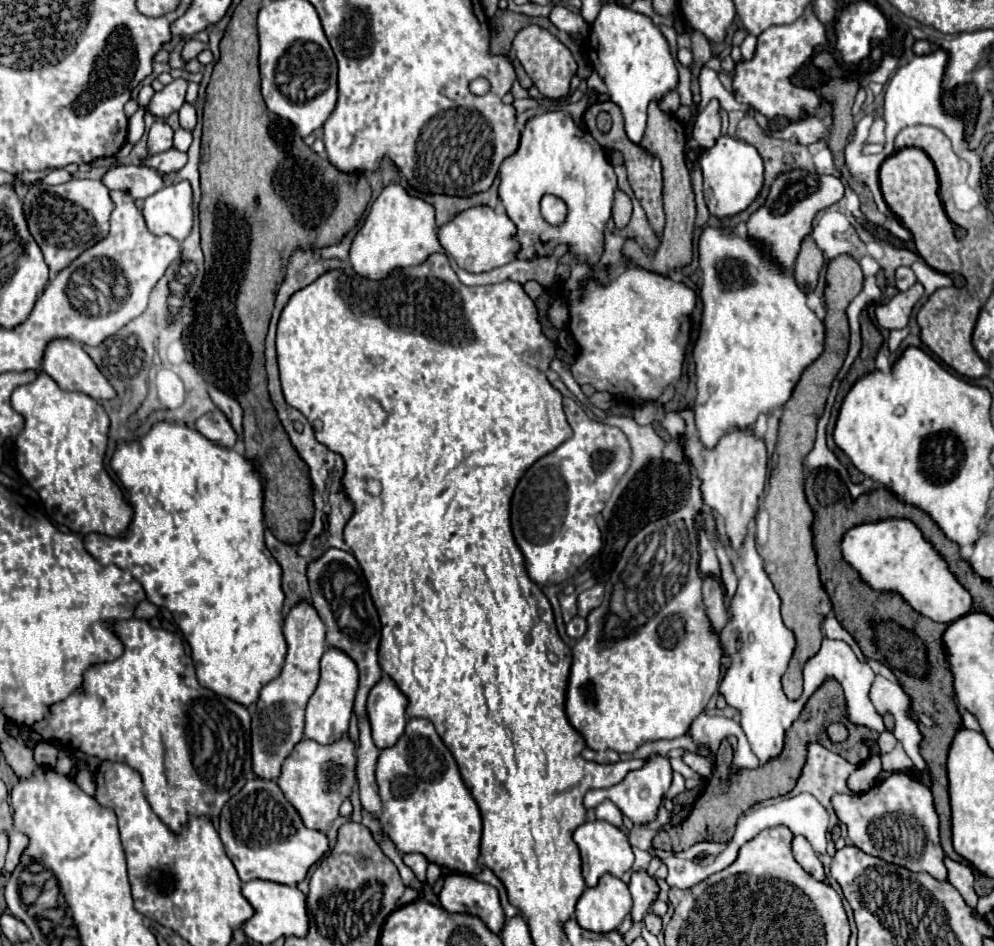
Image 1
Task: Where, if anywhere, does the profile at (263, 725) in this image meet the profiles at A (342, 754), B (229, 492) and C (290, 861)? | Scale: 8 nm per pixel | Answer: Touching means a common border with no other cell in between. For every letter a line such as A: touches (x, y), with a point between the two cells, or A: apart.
A: touches (287, 755)
B: touches (282, 664)
C: touches (266, 778)

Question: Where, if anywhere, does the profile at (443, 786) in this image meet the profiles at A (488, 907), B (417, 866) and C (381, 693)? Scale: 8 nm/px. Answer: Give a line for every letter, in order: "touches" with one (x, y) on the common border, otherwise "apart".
A: touches (459, 872)
B: touches (417, 852)
C: touches (398, 738)

